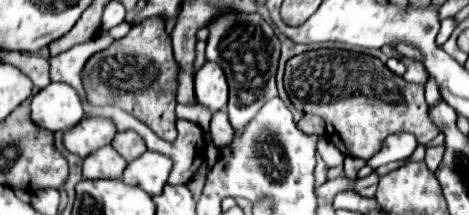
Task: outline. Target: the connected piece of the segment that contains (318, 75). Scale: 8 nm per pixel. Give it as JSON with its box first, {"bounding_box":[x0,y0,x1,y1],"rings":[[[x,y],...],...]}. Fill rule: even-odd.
{"bounding_box":[284,48,440,160],"rings":[[[326,48],[298,54],[298,56],[290,58],[286,64],[284,88],[286,88],[296,110],[324,118],[326,138],[336,142],[340,152],[346,156],[368,160],[380,150],[382,140],[388,134],[396,134],[396,132],[414,134],[418,144],[428,144],[430,140],[434,140],[440,134],[440,128],[428,118],[426,100],[424,100],[424,86],[410,84],[402,76],[392,74],[390,68],[374,56],[352,54],[346,50],[326,50]]]}

